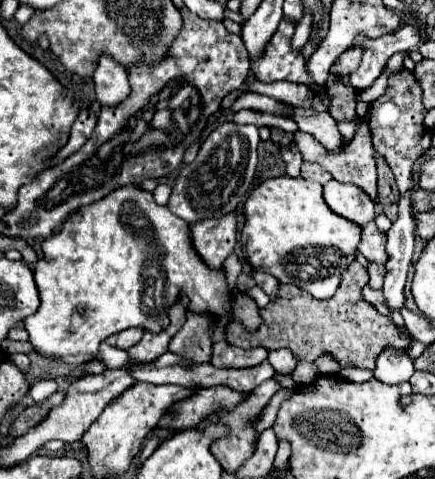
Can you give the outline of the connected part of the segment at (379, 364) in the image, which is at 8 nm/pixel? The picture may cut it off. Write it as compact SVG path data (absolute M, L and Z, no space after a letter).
M384 351L376 361L374 377L382 383L402 383L408 381L414 373L414 365L408 355L400 355L400 351Z

